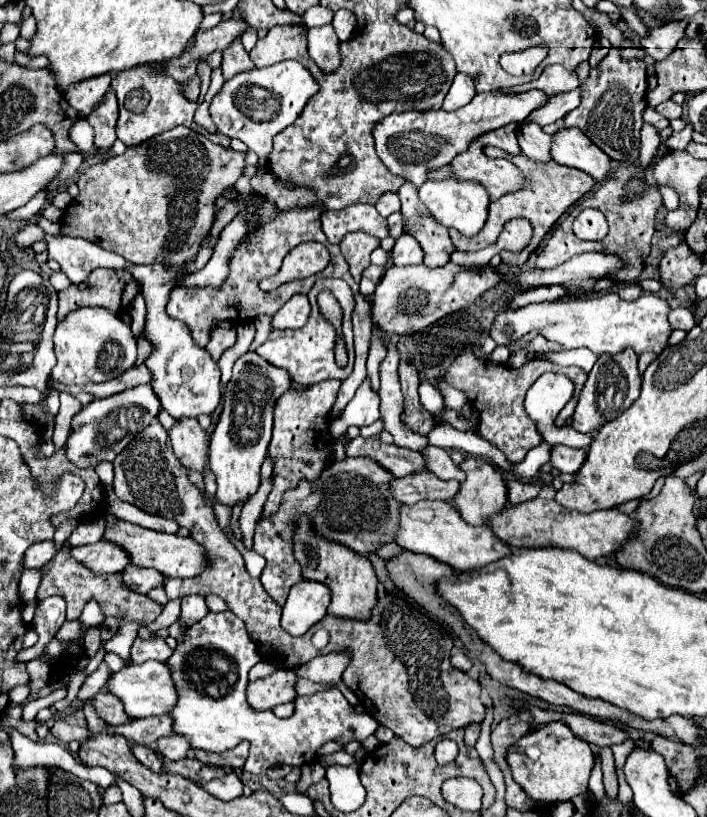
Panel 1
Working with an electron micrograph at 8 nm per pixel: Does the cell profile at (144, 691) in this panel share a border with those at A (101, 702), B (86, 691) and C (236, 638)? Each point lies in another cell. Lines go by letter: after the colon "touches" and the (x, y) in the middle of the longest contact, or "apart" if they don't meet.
A: touches (120, 701)
B: touches (107, 681)
C: touches (175, 686)

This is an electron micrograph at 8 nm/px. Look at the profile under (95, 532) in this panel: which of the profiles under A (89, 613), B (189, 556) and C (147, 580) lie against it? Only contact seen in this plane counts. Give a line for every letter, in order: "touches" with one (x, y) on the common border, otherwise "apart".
A: apart
B: touches (104, 531)
C: apart

